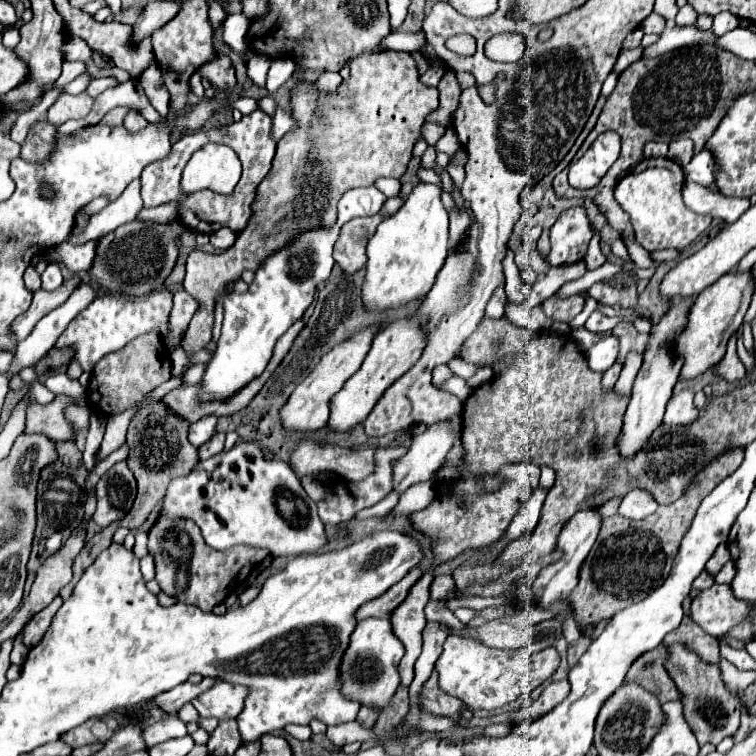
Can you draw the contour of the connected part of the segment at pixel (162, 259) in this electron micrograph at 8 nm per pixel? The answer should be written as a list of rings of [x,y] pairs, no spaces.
[[[128,222],[118,230],[102,236],[90,274],[106,290],[128,294],[132,298],[142,298],[152,290],[162,290],[162,284],[178,258],[176,240],[184,230],[186,228],[178,222],[172,226],[160,226],[154,222]]]

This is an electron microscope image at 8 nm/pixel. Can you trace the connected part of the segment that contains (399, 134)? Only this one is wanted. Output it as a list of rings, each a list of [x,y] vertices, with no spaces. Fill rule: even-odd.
[[[388,50],[354,58],[350,62],[350,80],[342,82],[336,96],[316,94],[314,84],[306,86],[298,82],[298,88],[292,92],[290,106],[298,122],[298,130],[294,130],[294,134],[286,134],[286,138],[278,142],[270,174],[258,186],[258,196],[252,206],[254,216],[248,222],[246,230],[238,234],[234,246],[230,246],[218,256],[200,250],[194,250],[188,256],[184,290],[200,302],[200,310],[194,314],[182,340],[186,352],[204,350],[204,346],[210,342],[214,324],[214,302],[226,284],[240,278],[244,270],[256,270],[272,252],[290,244],[300,232],[334,224],[336,204],[346,190],[358,186],[372,186],[374,180],[380,176],[400,178],[406,172],[408,160],[412,158],[412,146],[420,138],[420,128],[426,116],[438,108],[438,90],[420,84],[416,62],[408,52]]]

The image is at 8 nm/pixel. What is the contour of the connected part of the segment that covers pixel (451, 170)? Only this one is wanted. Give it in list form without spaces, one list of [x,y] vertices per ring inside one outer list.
[[[450,156],[450,164],[448,164],[448,174],[454,178],[456,186],[460,188],[462,186],[462,180],[464,180],[464,166],[462,164],[454,164],[454,156]]]

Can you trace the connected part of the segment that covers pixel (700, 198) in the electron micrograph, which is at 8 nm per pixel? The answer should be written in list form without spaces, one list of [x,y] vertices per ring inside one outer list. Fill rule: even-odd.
[[[686,180],[682,188],[684,204],[698,214],[710,214],[714,218],[722,218],[726,224],[734,224],[748,208],[748,198],[726,198],[706,186],[698,186],[696,182]]]

